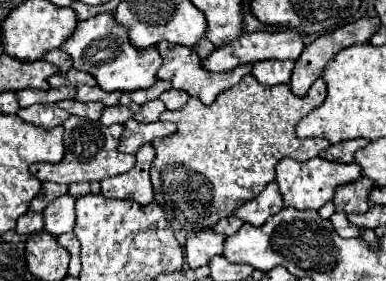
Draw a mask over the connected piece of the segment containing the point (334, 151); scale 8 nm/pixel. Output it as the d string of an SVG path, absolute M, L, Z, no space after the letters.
M355 138L355 140L347 140L347 142L337 142L333 146L329 146L327 150L323 150L319 156L325 158L325 160L331 160L331 162L353 162L353 154L359 150L359 148L365 148L369 142L363 140L363 138Z

